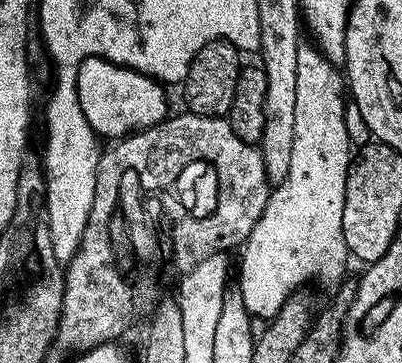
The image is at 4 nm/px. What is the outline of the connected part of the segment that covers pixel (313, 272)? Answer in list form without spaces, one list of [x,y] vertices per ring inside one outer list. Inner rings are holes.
[[[302,41],[297,54],[294,136],[290,169],[286,179],[273,188],[255,229],[251,231],[250,237],[240,249],[242,274],[239,275],[236,285],[242,290],[244,307],[248,307],[251,318],[275,317],[280,307],[284,307],[286,300],[293,297],[305,281],[316,279],[334,285],[342,281],[347,272],[346,261],[349,261],[350,254],[342,232],[342,211],[344,211],[347,177],[354,159],[354,149],[352,153],[346,121],[346,105],[342,99],[345,93],[345,78],[341,70],[329,58],[323,56],[317,46]]]

